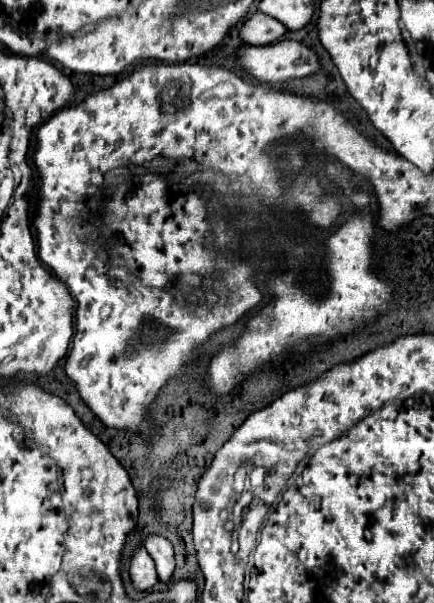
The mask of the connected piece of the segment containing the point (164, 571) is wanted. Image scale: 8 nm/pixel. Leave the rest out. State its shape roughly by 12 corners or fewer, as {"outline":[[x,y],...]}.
{"outline":[[151,534],[143,540],[155,560],[161,582],[175,570],[173,546],[167,538]]}

